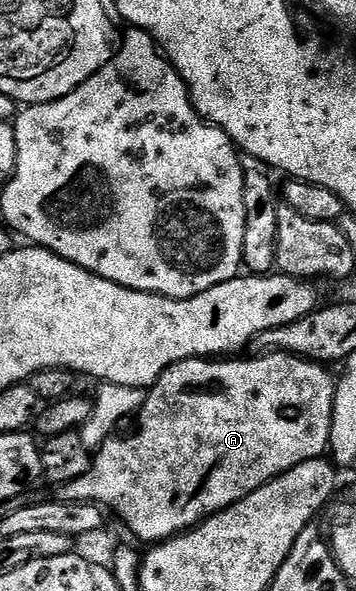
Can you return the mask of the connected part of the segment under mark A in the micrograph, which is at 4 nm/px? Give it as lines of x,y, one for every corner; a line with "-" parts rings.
271,351
263,353
260,359
239,359
243,357
227,357
222,361
212,361
207,357
186,359
174,363
160,377
159,382
147,391
147,399
142,411
138,412
139,432
136,435
116,433
102,443
94,452
91,467
81,477
68,483
58,484
53,491
54,498
61,501
77,501
78,503
97,503
106,508
112,507
122,515
120,518
136,540
138,538
146,545
158,545
175,535
191,530
198,523
204,523
210,515
225,510
229,505
249,497
261,485
273,481
278,475
284,475
289,469
301,465
310,459
320,458
328,450
331,441
331,426
333,425
333,409
335,408
336,376
331,376
326,366
310,359
300,359
289,351

